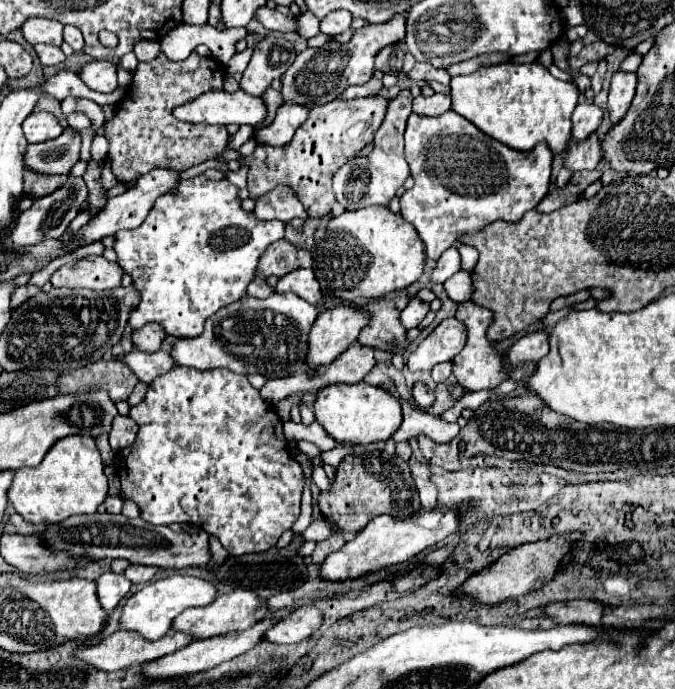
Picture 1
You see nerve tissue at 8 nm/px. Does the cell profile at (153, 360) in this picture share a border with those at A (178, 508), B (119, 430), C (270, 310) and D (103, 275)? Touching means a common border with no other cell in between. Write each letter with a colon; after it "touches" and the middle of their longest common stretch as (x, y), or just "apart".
A: touches (160, 375)
B: apart
C: touches (171, 358)
D: apart

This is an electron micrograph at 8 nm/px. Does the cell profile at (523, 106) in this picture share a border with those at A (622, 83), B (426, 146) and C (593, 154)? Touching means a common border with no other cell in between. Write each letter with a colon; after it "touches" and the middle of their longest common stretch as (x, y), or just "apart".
A: apart
B: touches (497, 139)
C: touches (567, 148)

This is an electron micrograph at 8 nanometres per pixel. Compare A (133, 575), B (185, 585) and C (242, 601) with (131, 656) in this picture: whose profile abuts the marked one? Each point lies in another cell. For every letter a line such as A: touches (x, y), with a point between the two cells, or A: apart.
A: apart
B: touches (144, 637)
C: touches (183, 631)

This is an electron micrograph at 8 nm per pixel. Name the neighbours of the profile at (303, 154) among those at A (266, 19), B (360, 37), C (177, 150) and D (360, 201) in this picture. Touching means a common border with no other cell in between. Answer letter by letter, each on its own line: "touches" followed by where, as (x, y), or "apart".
A: apart
B: touches (324, 103)
C: apart
D: touches (333, 176)

